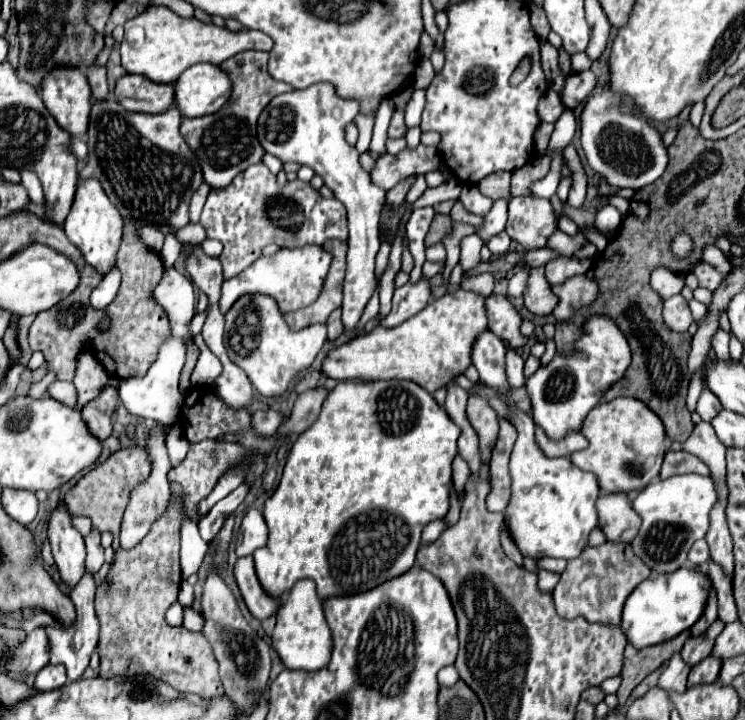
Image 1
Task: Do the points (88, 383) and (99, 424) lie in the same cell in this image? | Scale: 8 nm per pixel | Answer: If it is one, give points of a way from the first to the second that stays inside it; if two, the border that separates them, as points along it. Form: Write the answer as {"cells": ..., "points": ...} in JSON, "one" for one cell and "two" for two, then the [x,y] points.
{"cells":"two","points":[[80,411],[84,403],[87,403],[97,395],[97,391],[101,386],[111,382]]}

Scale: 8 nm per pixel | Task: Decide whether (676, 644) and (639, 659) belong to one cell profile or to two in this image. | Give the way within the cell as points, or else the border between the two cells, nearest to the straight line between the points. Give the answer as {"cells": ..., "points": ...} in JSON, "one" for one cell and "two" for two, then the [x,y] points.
{"cells":"one","points":[[657,650]]}

